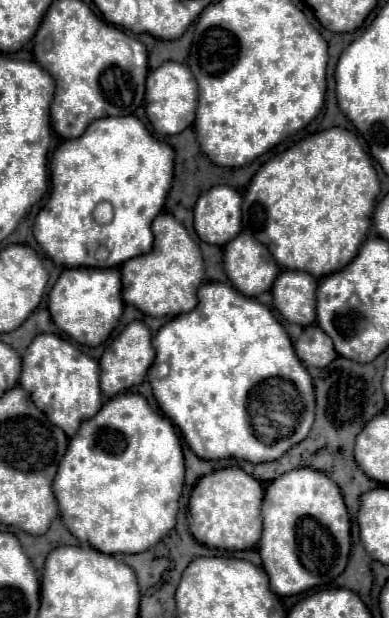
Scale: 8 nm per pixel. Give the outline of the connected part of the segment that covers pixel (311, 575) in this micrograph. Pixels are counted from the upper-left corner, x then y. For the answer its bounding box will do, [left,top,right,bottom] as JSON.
[258,467,350,597]

